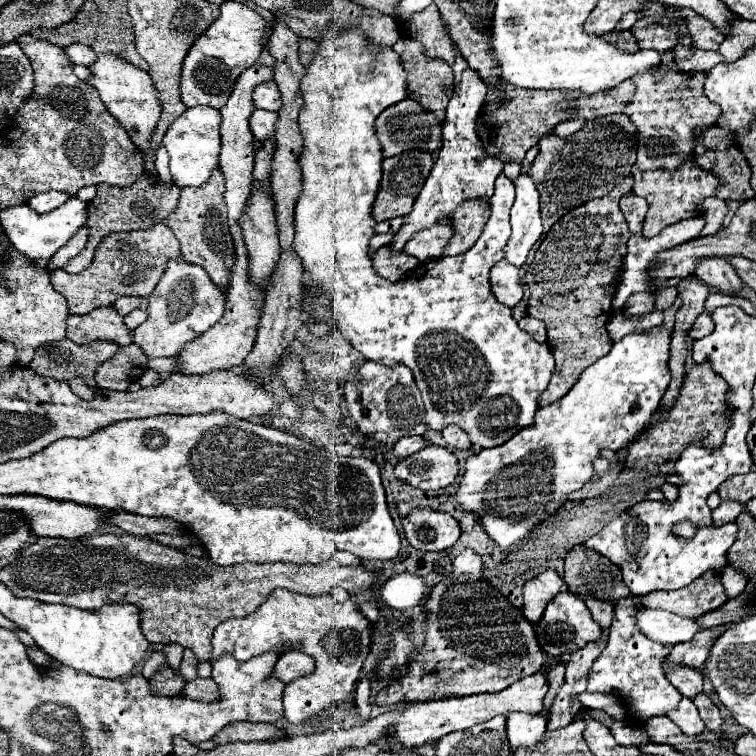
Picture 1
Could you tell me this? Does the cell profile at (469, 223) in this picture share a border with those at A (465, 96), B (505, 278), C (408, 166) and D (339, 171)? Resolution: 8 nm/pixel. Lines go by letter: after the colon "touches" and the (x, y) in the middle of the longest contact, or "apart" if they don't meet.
A: touches (465, 203)
B: apart
C: apart
D: touches (478, 236)

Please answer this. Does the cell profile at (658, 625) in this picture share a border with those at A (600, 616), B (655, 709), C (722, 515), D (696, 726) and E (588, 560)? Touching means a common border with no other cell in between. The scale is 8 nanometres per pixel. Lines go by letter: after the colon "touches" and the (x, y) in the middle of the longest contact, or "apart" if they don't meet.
A: apart
B: touches (644, 634)
C: apart
D: apart
E: apart

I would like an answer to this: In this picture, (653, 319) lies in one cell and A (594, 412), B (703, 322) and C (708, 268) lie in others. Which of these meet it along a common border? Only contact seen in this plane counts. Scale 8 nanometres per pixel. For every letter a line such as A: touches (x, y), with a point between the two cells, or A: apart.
A: touches (638, 332)
B: apart
C: apart

